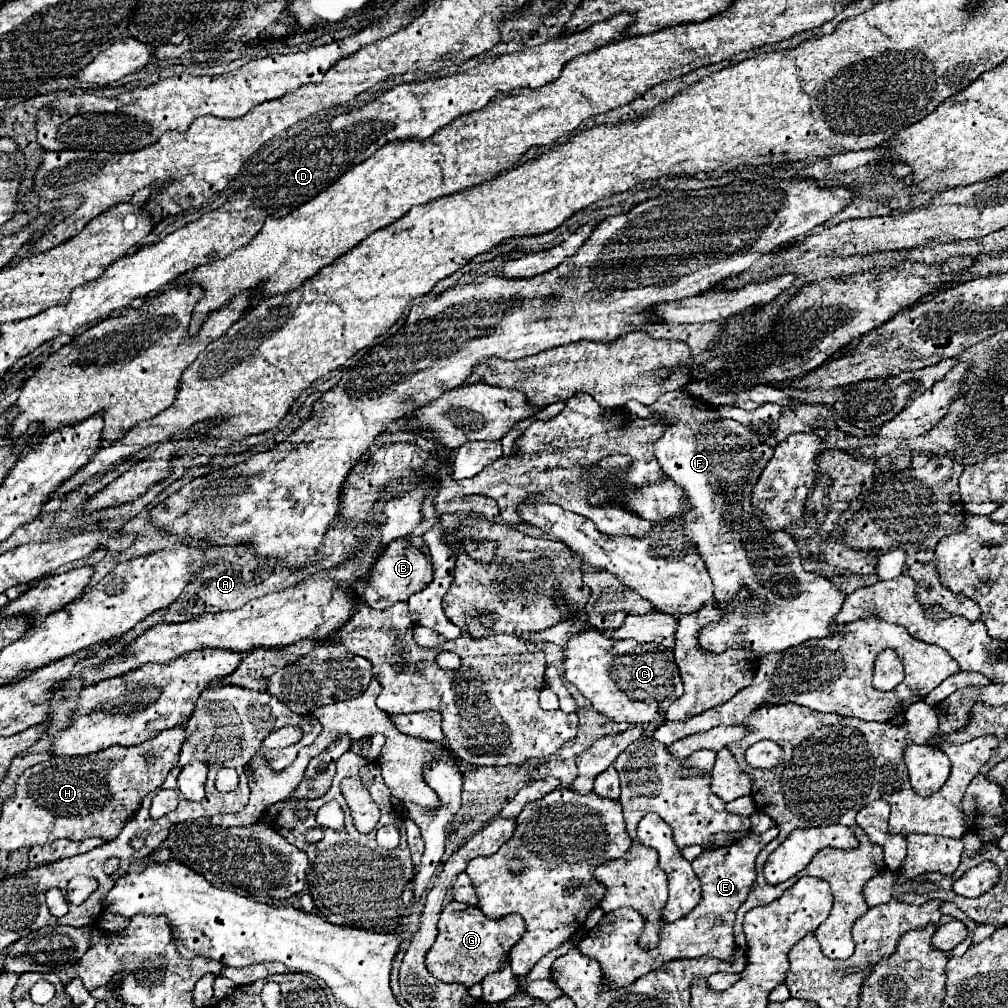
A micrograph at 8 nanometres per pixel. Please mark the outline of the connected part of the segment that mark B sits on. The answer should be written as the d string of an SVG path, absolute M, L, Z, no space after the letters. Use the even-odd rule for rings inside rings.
M399 539L393 541L375 561L371 569L371 579L357 583L357 593L361 595L363 603L383 611L397 601L407 601L413 593L425 589L431 581L433 581L433 561L429 559L429 555L421 551L421 547L413 545L409 539Z

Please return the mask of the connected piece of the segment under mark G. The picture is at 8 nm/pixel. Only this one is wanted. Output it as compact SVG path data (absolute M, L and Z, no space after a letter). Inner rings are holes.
M451 901L443 907L439 917L439 935L433 947L427 951L427 969L443 983L463 983L471 987L481 983L489 973L495 973L503 965L503 957L519 943L525 933L525 923L519 915L507 915L501 919L487 919L483 911L473 905Z

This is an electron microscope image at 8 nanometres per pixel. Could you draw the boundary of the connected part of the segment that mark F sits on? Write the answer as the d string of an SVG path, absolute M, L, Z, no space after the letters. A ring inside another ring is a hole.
M671 391L659 397L651 411L667 419L667 429L654 444L654 454L661 469L667 471L667 475L687 493L691 511L683 515L681 525L687 537L695 541L697 551L711 575L717 605L725 611L723 621L709 623L699 631L701 649L707 653L749 649L761 659L767 653L785 651L787 647L803 641L837 633L839 629L833 629L831 623L843 605L845 593L837 591L829 579L804 571L797 543L791 539L791 535L785 531L767 531L751 507L751 491L775 451L773 437L777 433L777 425L771 425L771 435L755 435L755 431L749 427L721 417L711 405L695 399L687 391ZM779 571L783 571L783 577L777 575ZM741 591L747 591L747 599L739 603L737 595Z

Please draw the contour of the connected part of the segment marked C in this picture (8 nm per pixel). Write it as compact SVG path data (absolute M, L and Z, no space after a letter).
M587 627L587 631L571 635L565 643L563 663L565 679L573 683L599 713L617 723L665 723L667 707L683 695L673 651L655 643L613 641Z

